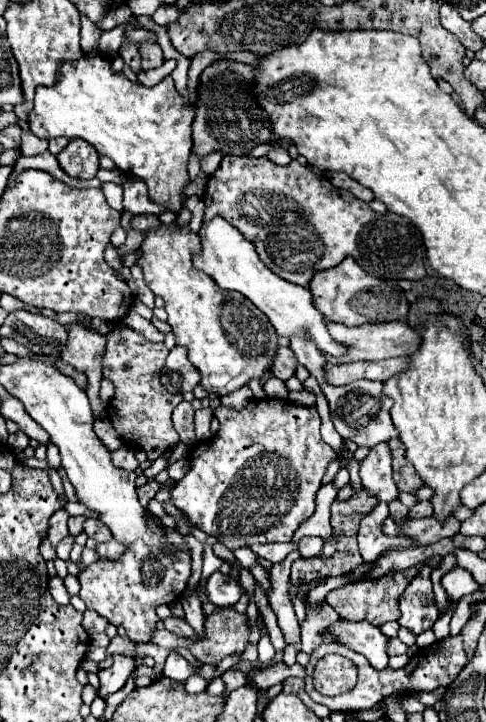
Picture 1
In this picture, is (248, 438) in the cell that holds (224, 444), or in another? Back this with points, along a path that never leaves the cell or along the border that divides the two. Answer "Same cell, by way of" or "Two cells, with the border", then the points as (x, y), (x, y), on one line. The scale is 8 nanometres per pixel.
Same cell, by way of (237, 444)

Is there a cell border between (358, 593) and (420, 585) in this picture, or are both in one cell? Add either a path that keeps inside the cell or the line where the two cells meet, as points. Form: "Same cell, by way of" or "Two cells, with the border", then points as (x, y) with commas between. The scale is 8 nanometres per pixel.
Two cells, with the border (398, 621), (400, 618), (398, 603), (402, 591), (405, 591), (406, 585), (418, 574), (418, 569), (422, 567)

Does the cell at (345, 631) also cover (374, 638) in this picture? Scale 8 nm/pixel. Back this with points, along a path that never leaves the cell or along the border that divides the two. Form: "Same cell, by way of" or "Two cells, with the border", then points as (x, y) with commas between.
Same cell, by way of (377, 634)

